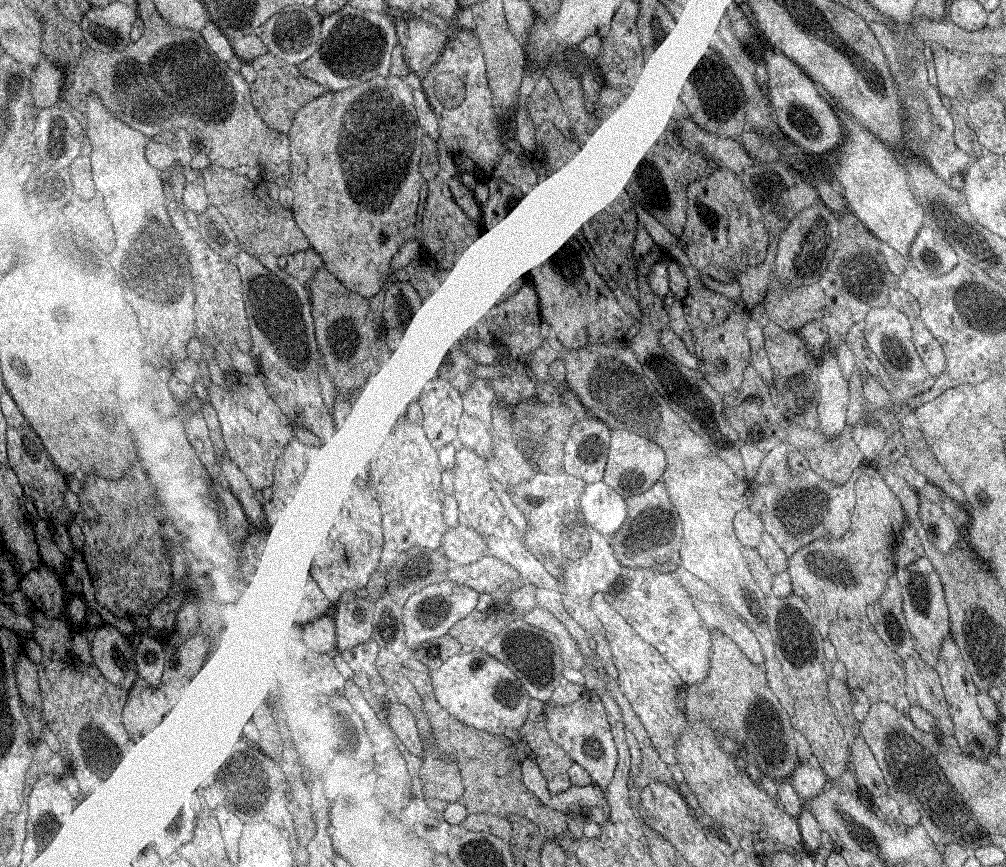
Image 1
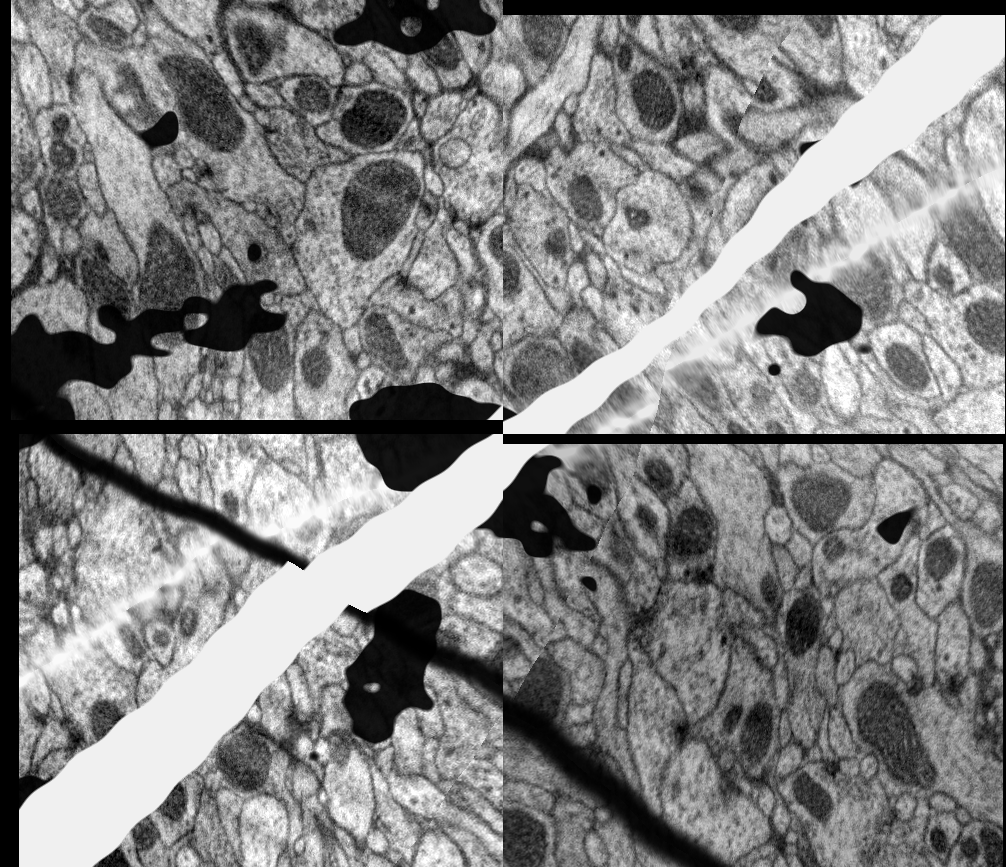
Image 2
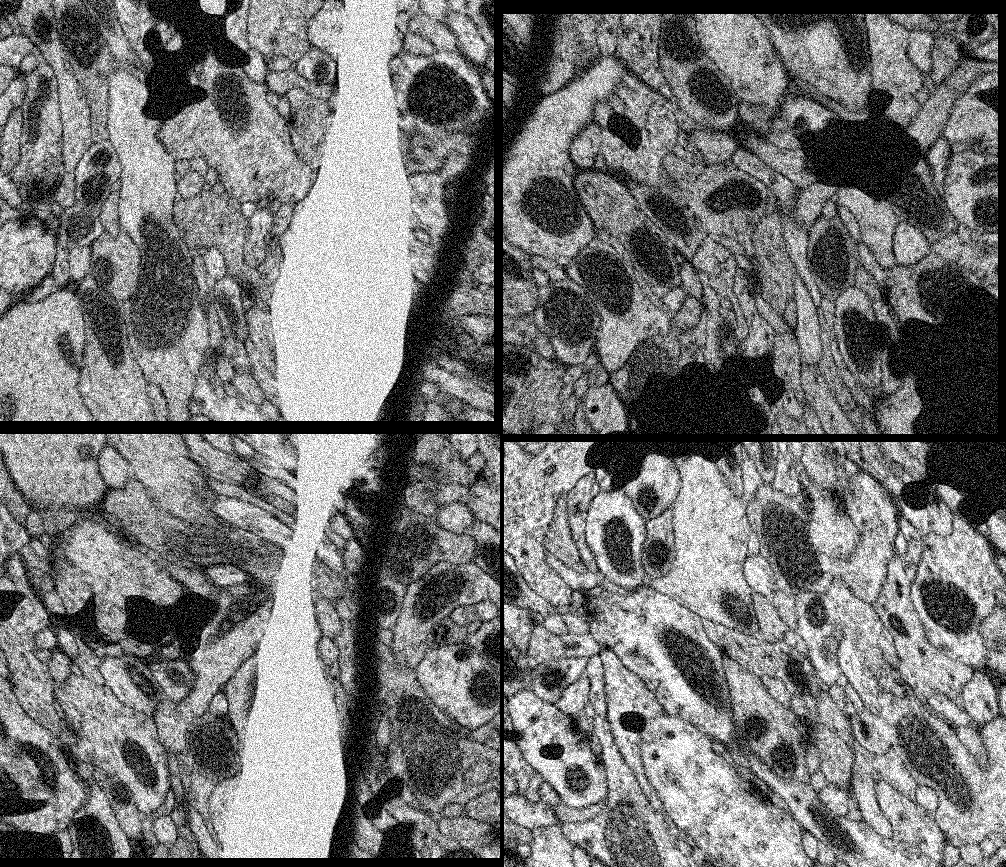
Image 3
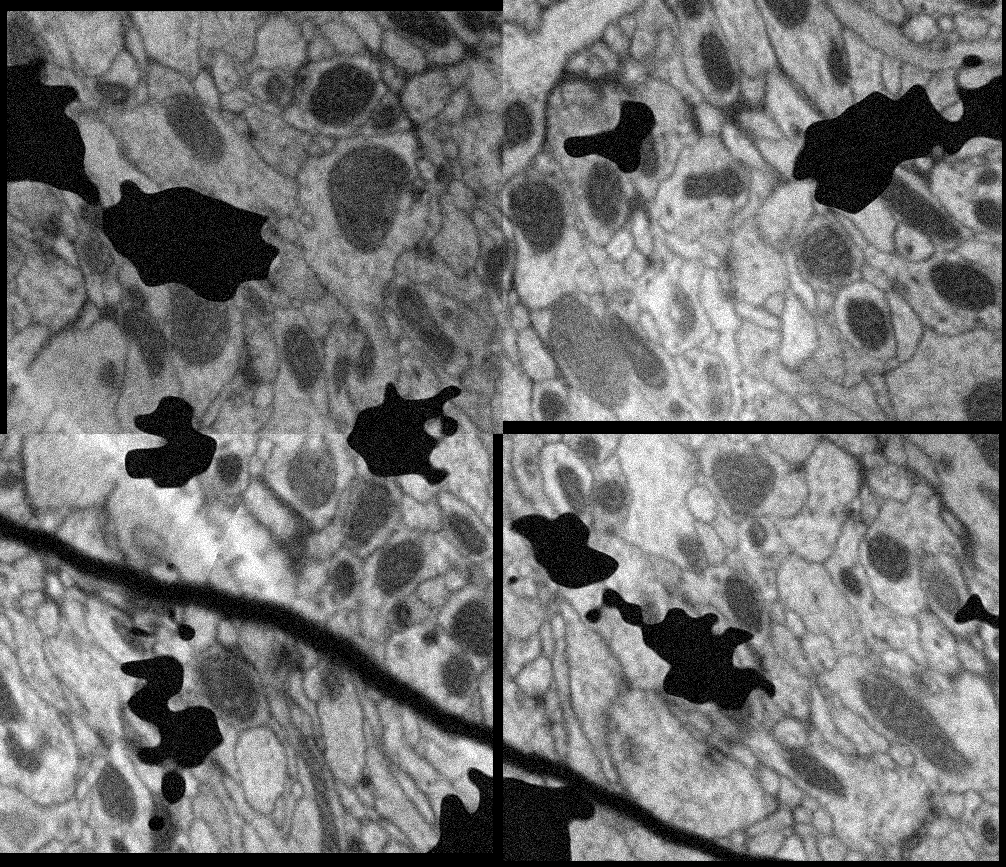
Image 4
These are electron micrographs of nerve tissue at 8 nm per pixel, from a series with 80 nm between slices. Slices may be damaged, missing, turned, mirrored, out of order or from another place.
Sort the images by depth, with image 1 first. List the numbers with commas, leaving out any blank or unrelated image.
1, 2, 4, 3

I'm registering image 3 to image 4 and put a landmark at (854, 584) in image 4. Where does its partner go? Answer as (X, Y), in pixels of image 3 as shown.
(905, 631)

